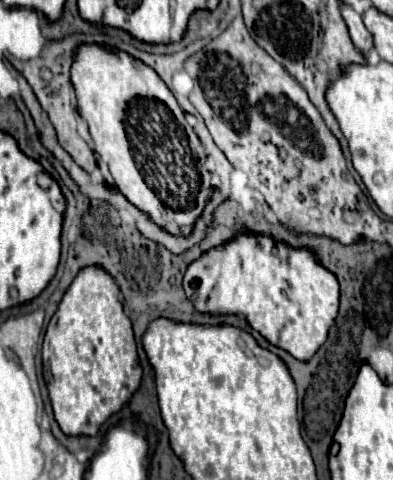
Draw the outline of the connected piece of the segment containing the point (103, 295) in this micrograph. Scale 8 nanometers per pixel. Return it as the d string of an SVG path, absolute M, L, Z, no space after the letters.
M83 268L67 288L43 340L43 378L61 432L67 436L95 436L101 424L117 414L137 392L141 374L131 320L123 312L115 280L107 272L99 272L99 268Z

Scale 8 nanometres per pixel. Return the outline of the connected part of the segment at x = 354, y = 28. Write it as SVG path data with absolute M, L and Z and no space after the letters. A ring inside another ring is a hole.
M343 4L341 12L343 12L343 18L347 22L347 28L349 28L349 34L351 34L353 44L367 58L369 52L371 52L371 48L373 48L373 36L371 36L371 32L365 28L361 16L357 12L353 12L347 4Z

